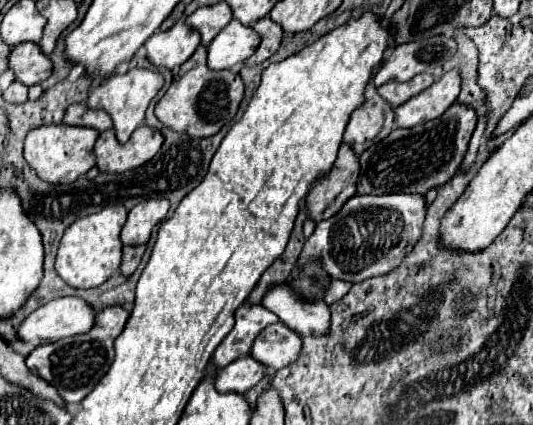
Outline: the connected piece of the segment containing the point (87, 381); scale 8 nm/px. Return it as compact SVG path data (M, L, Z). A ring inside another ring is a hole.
M106 306L98 310L96 322L90 332L34 348L32 354L26 358L26 366L32 372L38 372L38 376L44 378L48 384L52 384L66 404L78 404L96 386L96 380L100 380L108 372L114 360L114 340L124 330L126 320L128 312L124 308Z

